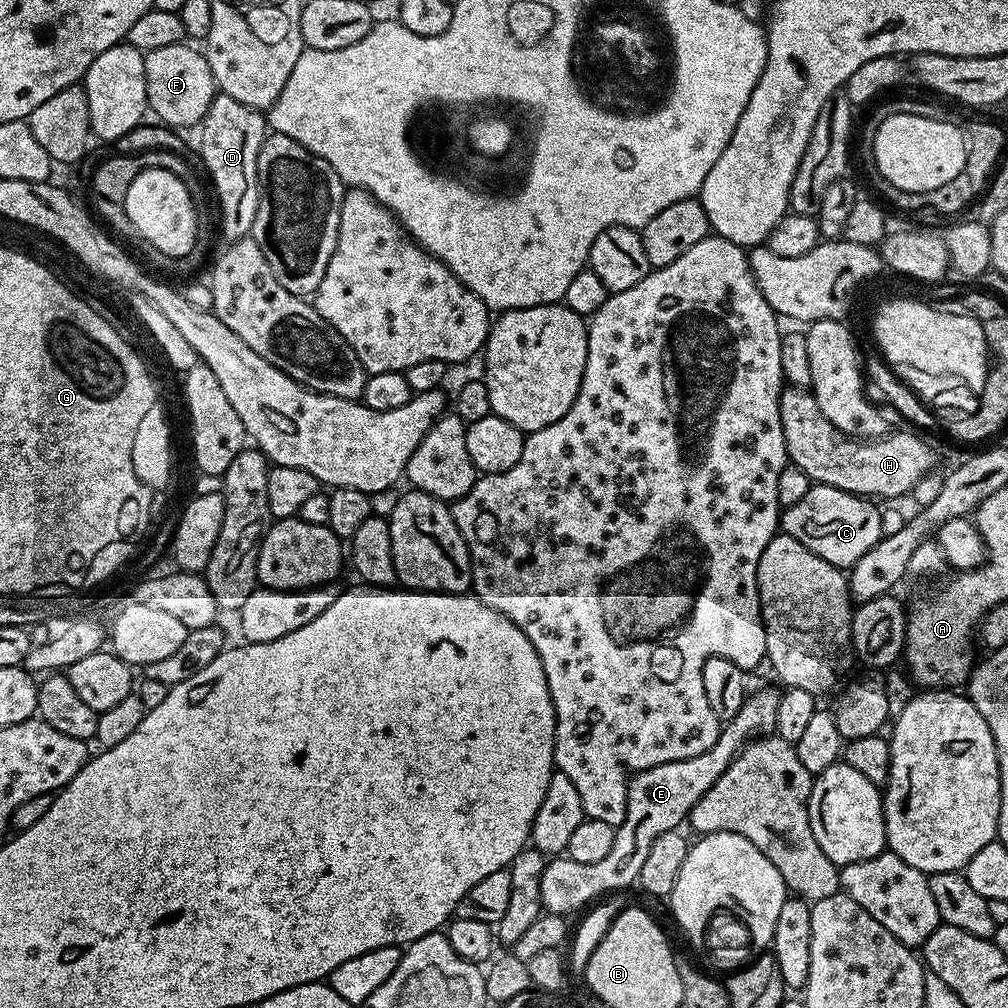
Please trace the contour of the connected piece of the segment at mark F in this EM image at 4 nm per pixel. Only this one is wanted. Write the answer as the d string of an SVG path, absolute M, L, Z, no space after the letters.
M185 42L174 46L162 46L144 57L146 70L146 94L151 115L159 123L173 129L185 130L193 124L199 125L210 110L212 99L218 94L210 66L199 47Z

